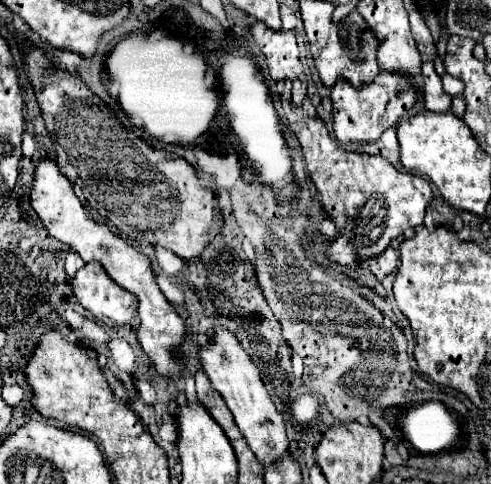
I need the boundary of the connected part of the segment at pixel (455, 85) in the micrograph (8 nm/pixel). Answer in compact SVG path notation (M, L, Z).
M445 74L443 76L443 88L445 88L445 92L447 94L451 94L451 96L457 96L457 94L461 94L463 92L463 82L459 80L459 78L453 78L451 74Z

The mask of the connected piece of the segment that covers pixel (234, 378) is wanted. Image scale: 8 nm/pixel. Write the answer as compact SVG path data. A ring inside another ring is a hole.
M225 328L215 330L213 340L215 342L211 346L205 346L199 350L199 358L203 362L203 370L205 370L207 378L211 380L213 388L223 396L227 408L231 410L231 414L235 418L237 428L241 430L243 438L247 440L249 448L257 456L257 460L265 468L273 466L275 462L281 462L283 456L287 456L287 452L289 452L285 420L283 420L281 412L275 408L275 404L261 380L257 366L253 364L249 354L241 348L235 334L231 334L229 330L225 330Z

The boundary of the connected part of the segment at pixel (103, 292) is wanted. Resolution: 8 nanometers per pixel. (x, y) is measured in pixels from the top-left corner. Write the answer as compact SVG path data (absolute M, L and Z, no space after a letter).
M85 264L77 270L71 286L79 304L97 320L123 326L137 312L137 298L127 294L123 288L117 288L99 264Z

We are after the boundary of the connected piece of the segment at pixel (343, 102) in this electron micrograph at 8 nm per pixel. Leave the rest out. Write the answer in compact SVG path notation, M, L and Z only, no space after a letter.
M381 70L371 84L353 88L347 80L339 78L331 90L333 100L333 130L339 142L373 142L399 120L403 120L415 106L421 96L421 90L411 76L403 72L385 72Z

